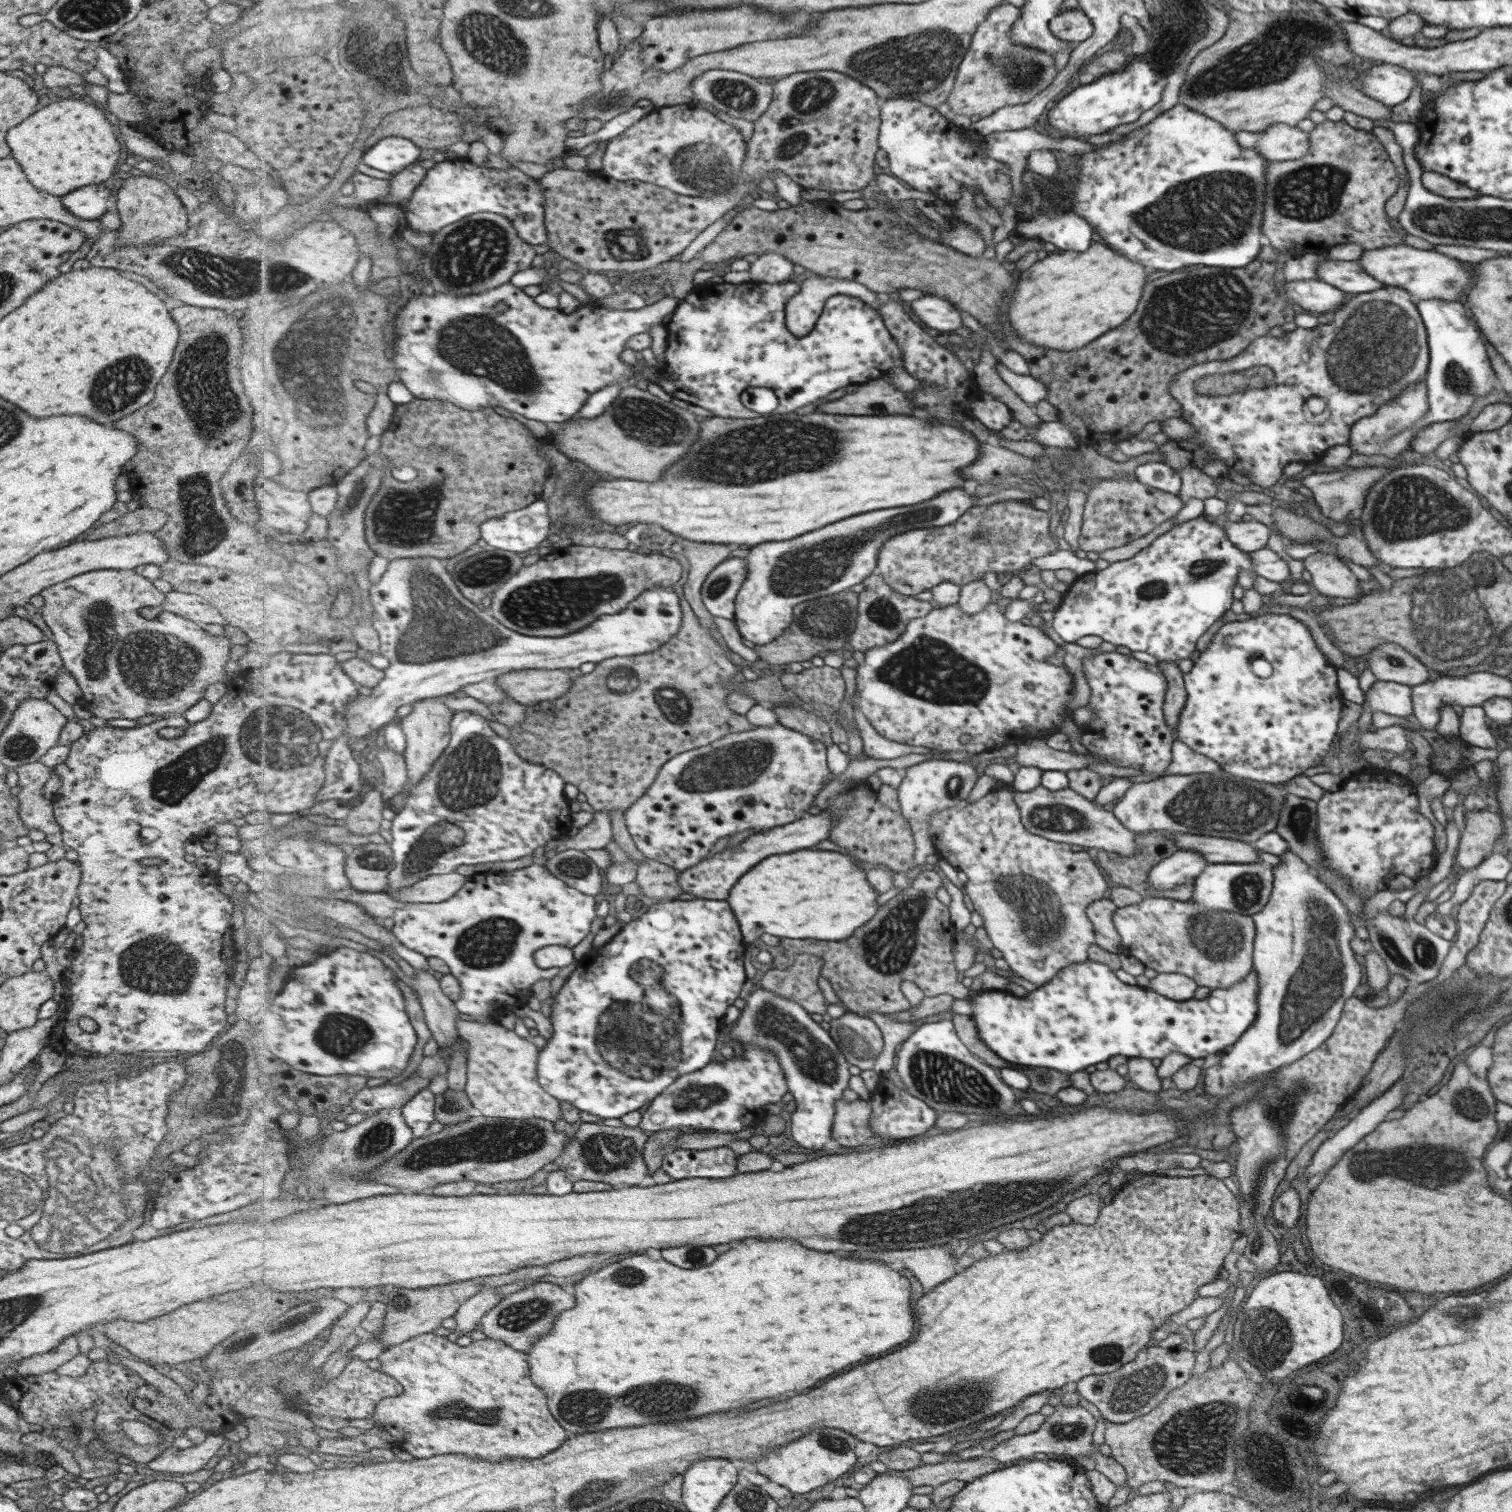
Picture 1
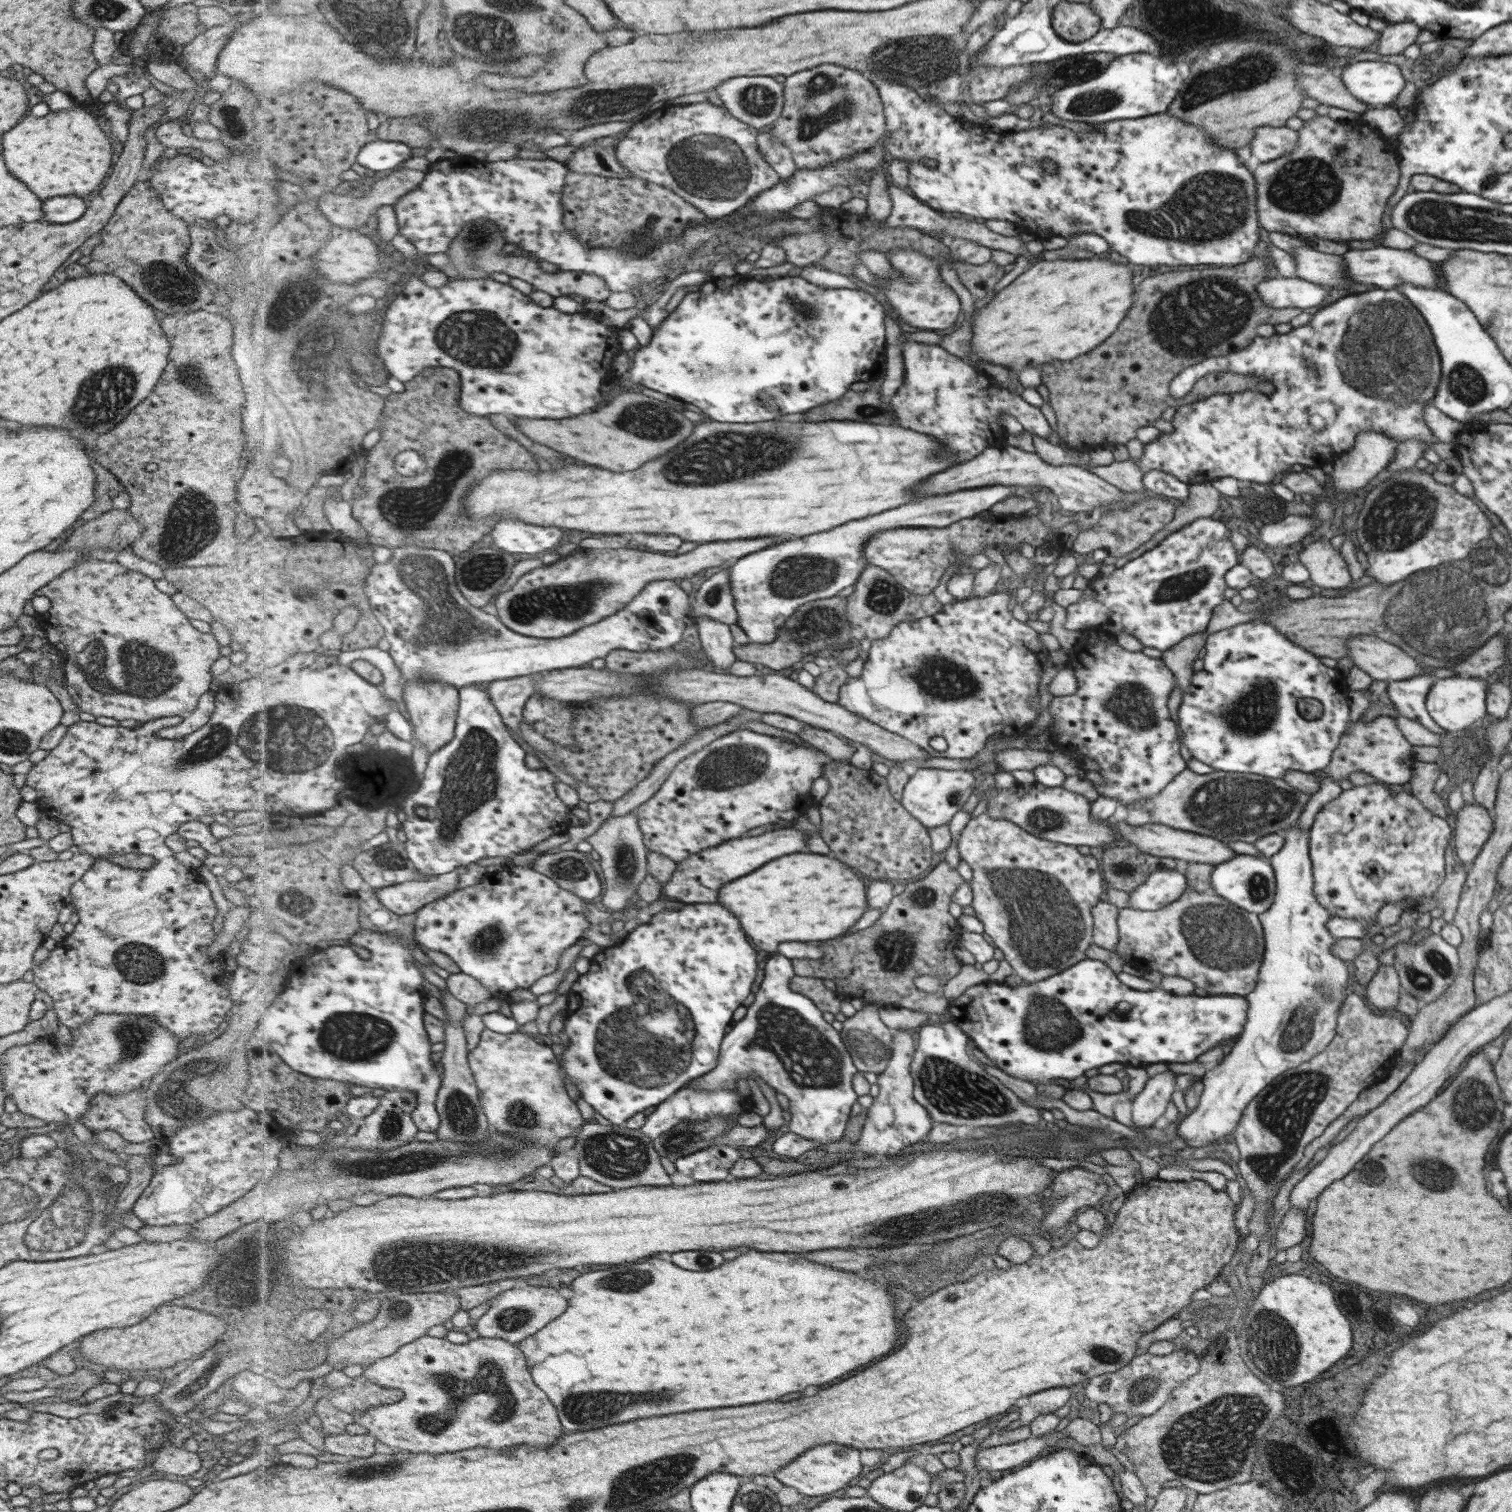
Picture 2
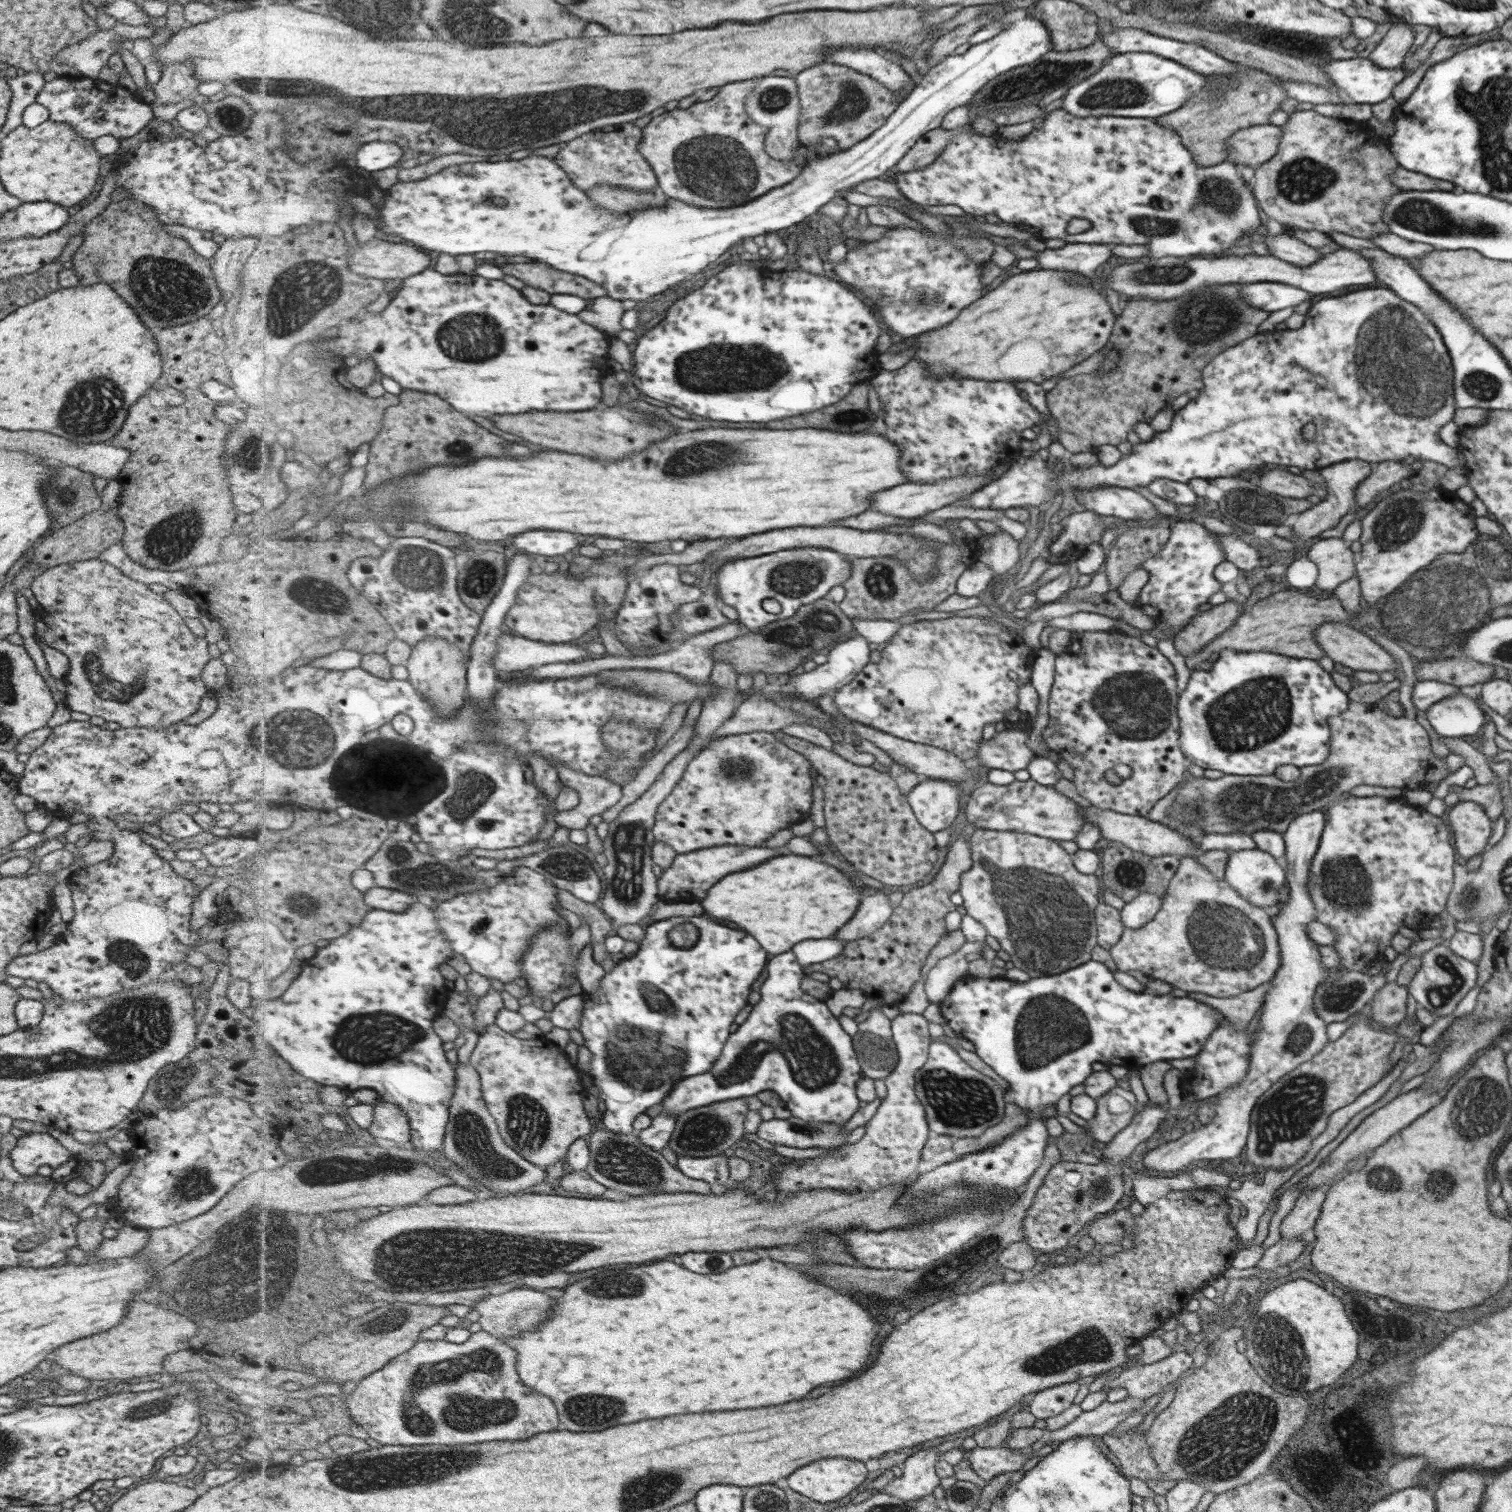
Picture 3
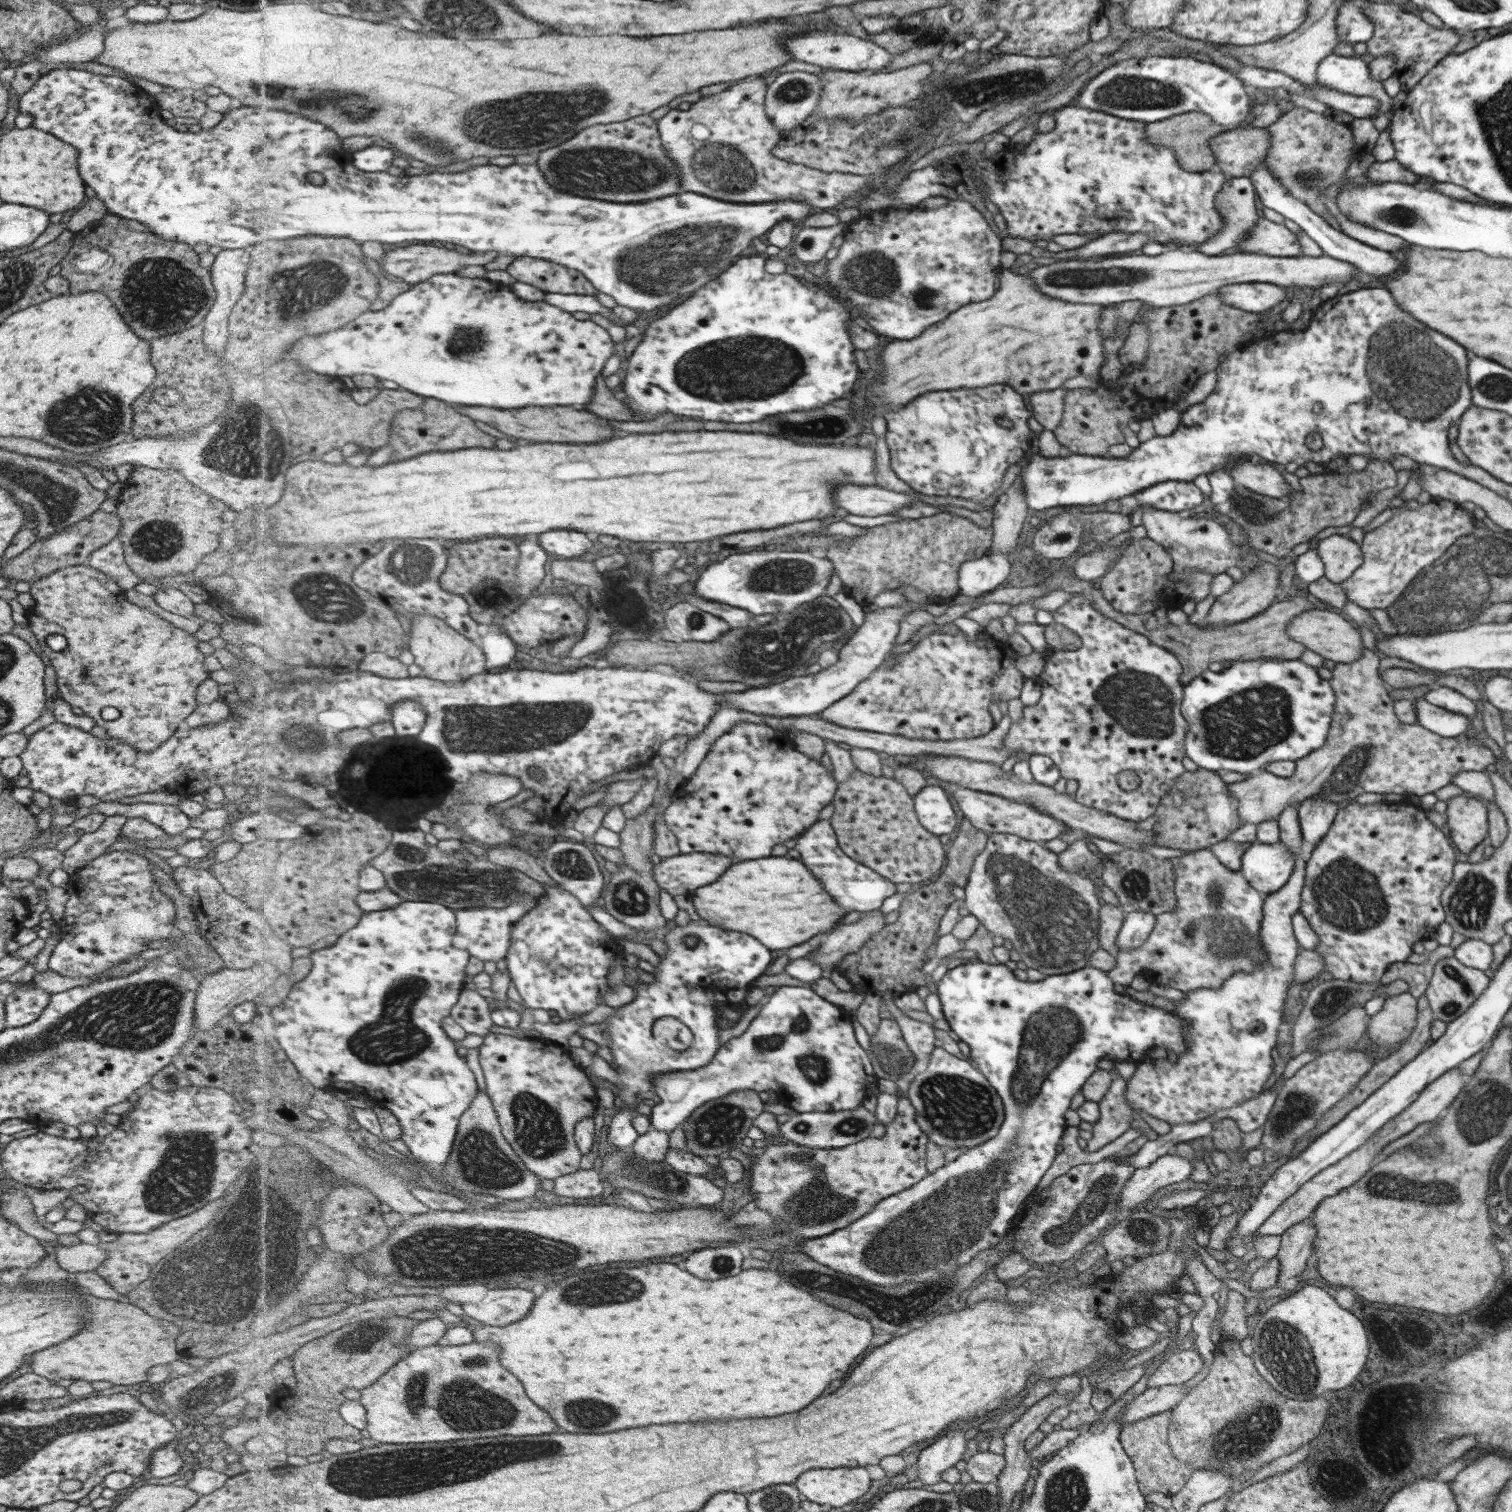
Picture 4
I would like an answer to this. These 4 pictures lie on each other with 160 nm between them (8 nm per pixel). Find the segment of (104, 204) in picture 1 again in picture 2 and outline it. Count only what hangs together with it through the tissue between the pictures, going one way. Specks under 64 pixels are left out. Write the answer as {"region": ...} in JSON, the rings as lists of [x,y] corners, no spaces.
{"region":[[[55,196],[44,200],[43,220],[54,224],[68,224],[87,212],[89,201],[84,196]]]}

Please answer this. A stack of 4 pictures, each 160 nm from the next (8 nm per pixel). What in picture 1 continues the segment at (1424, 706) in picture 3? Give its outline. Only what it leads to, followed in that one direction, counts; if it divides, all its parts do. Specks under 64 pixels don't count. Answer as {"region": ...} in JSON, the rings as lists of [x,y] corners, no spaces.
{"region":[[[1382,680],[1375,681],[1370,690],[1364,694],[1363,711],[1366,706],[1370,706],[1372,712],[1410,716],[1415,711],[1412,687]]]}

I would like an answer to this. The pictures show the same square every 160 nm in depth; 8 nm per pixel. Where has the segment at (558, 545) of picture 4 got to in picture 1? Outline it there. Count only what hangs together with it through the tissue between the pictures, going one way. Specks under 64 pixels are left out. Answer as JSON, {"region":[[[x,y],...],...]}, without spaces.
{"region":[[[538,502],[504,516],[493,517],[481,525],[482,538],[491,546],[509,552],[531,552],[548,545],[552,518],[548,502]]]}

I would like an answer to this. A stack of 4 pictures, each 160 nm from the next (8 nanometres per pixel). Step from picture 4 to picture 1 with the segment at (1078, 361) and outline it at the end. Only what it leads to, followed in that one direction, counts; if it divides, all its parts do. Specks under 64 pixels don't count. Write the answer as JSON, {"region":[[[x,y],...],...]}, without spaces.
{"region":[[[1097,240],[1096,244],[1091,244],[1091,247],[1086,251],[1086,254],[1082,252],[1062,252],[1062,254],[1052,254],[1046,258],[1045,254],[1042,254],[1040,259],[1031,265],[1028,269],[1021,271],[1019,285],[1015,292],[1015,298],[1012,299],[1012,302],[1008,304],[1008,309],[1006,312],[1012,312],[1012,322],[1011,328],[1015,329],[1015,332],[1018,332],[1020,336],[1023,337],[1023,340],[1026,340],[1028,344],[1035,344],[1036,347],[1042,349],[1053,349],[1063,352],[1074,351],[1074,349],[1082,349],[1087,347],[1088,344],[1091,344],[1099,336],[1106,335],[1108,331],[1111,331],[1113,328],[1120,327],[1124,322],[1126,322],[1132,314],[1136,311],[1136,306],[1138,306],[1138,300],[1142,298],[1142,288],[1146,284],[1146,268],[1136,264],[1136,262],[1130,262],[1128,258],[1112,252],[1112,248],[1106,245],[1101,240]]]}

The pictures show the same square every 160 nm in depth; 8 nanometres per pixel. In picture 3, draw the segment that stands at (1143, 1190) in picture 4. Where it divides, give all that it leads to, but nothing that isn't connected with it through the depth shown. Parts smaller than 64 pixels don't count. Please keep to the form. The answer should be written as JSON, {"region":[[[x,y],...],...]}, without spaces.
{"region":[[[1325,809],[1315,810],[1296,817],[1282,834],[1286,849],[1284,861],[1287,862],[1283,866],[1287,871],[1289,896],[1275,909],[1278,913],[1273,915],[1282,964],[1253,1022],[1255,1046],[1251,1048],[1251,1066],[1246,1078],[1236,1086],[1220,1092],[1216,1100],[1216,1114],[1208,1125],[1185,1132],[1180,1139],[1167,1139],[1149,1150],[1143,1157],[1144,1172],[1172,1172],[1176,1175],[1186,1172],[1190,1164],[1198,1160],[1228,1161],[1238,1157],[1247,1144],[1250,1112],[1254,1110],[1260,1096],[1299,1064],[1314,1059],[1329,1043],[1326,1034],[1328,1024],[1316,1013],[1315,992],[1326,978],[1331,977],[1328,976],[1328,968],[1320,962],[1319,945],[1311,939],[1306,929],[1318,920],[1308,880],[1312,860],[1318,854],[1326,824]]]}

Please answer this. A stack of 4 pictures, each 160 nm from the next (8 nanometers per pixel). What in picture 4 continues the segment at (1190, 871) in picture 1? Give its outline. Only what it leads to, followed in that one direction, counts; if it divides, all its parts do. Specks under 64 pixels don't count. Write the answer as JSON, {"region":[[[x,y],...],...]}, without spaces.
{"region":[[[1144,910],[1128,912],[1118,936],[1119,951],[1138,948],[1146,942],[1155,925],[1155,915]]]}

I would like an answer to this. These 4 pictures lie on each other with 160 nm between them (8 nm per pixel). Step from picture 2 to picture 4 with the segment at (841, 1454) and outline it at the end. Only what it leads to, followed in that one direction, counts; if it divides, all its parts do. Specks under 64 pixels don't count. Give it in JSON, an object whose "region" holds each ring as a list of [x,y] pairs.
{"region":[[[869,1467],[816,1468],[794,1484],[805,1498],[822,1506],[848,1506],[872,1488]]]}

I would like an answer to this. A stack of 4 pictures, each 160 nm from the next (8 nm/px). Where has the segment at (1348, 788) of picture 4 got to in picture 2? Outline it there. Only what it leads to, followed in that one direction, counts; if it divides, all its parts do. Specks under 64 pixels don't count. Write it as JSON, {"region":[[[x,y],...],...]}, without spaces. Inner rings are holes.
{"region":[[[1382,716],[1365,722],[1361,718],[1348,724],[1347,735],[1343,736],[1340,748],[1334,753],[1332,764],[1323,771],[1316,771],[1313,775],[1322,781],[1329,776],[1338,783],[1344,778],[1349,778],[1354,772],[1370,774],[1387,784],[1406,784],[1409,782],[1413,771],[1413,762],[1416,758],[1411,755],[1413,744],[1400,732],[1397,719]],[[1188,769],[1176,775],[1174,782],[1158,795],[1126,806],[1128,817],[1123,822],[1141,827],[1161,824],[1210,836],[1224,843],[1244,841],[1254,844],[1264,836],[1295,825],[1311,795],[1290,786],[1283,778],[1268,779],[1257,774],[1224,771],[1196,774]]]}

